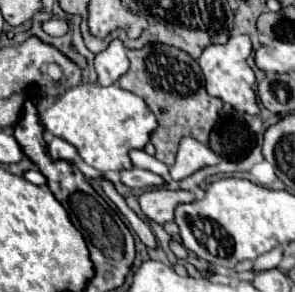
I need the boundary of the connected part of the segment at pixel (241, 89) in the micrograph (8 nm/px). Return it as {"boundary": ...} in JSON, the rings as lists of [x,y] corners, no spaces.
{"boundary":[[[233,35],[225,45],[209,45],[199,57],[201,71],[205,75],[205,87],[211,97],[219,97],[223,103],[229,103],[239,113],[257,115],[259,105],[255,99],[255,73],[247,65],[247,57],[251,55],[251,39],[249,35]]]}

